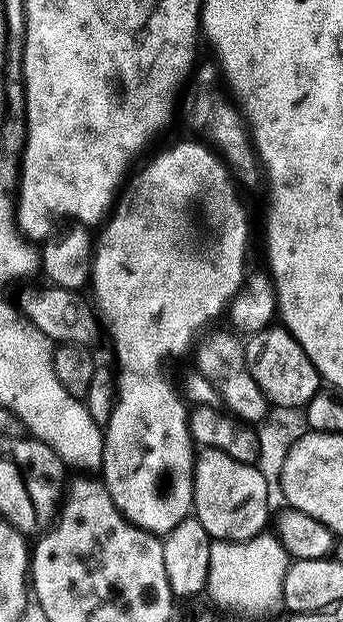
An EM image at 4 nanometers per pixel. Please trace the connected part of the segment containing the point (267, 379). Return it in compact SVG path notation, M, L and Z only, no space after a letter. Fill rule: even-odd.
M270 327L254 333L244 342L243 348L251 379L259 383L259 391L263 391L270 406L304 410L310 399L322 388L323 382L317 374L315 363L311 363L307 351L303 351L288 329Z

